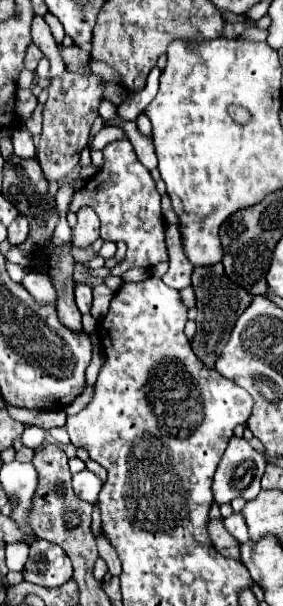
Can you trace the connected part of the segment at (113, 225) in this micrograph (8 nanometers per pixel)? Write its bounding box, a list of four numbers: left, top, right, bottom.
[70,139,168,274]

